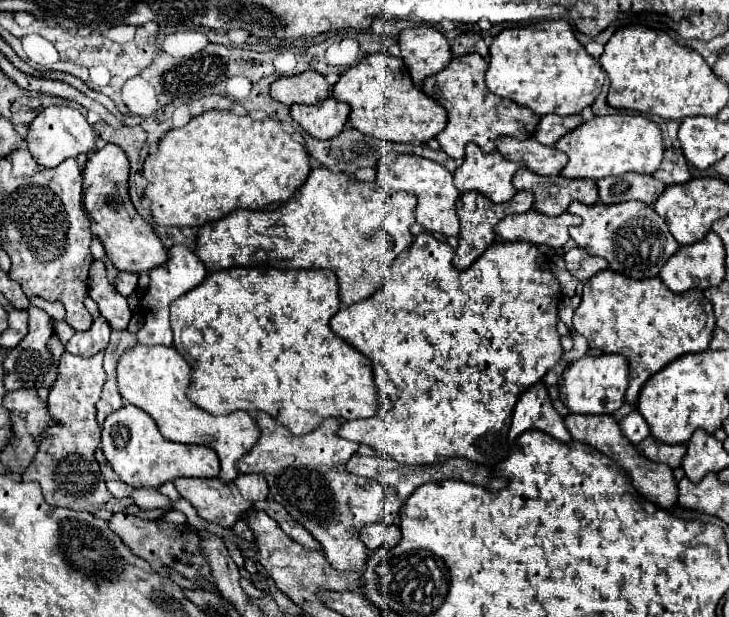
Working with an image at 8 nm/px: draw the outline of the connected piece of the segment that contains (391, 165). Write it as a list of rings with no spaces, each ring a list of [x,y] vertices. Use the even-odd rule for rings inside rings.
[[[390,153],[386,157],[378,160],[376,165],[376,183],[394,191],[408,191],[416,195],[418,205],[416,205],[416,221],[426,227],[428,231],[442,233],[442,235],[458,235],[460,223],[458,217],[454,215],[454,203],[460,197],[460,191],[454,187],[452,173],[442,167],[436,161],[430,161],[426,157],[418,155],[400,155],[400,153]]]

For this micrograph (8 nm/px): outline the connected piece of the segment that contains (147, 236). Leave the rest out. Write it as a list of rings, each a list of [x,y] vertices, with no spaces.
[[[110,143],[90,153],[84,167],[84,209],[90,217],[92,235],[102,241],[112,265],[118,271],[142,273],[154,267],[162,267],[168,255],[152,227],[136,213],[128,197],[128,173],[130,163],[118,145]]]

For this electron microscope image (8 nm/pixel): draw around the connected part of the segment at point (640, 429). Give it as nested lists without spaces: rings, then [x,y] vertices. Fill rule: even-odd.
[[[632,411],[630,415],[626,415],[620,421],[620,429],[622,429],[622,435],[626,435],[626,439],[630,439],[630,443],[634,443],[634,445],[650,435],[650,429],[646,427],[646,421],[636,411]]]

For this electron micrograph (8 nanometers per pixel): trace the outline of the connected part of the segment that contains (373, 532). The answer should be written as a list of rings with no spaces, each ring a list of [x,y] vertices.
[[[370,523],[366,527],[362,527],[360,531],[360,541],[368,547],[368,551],[372,553],[376,547],[388,543],[390,547],[394,547],[400,541],[402,533],[398,525],[384,525],[384,523]]]

